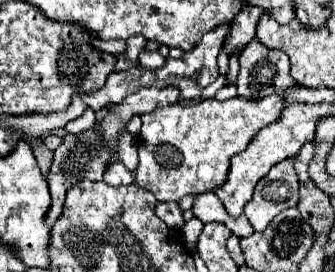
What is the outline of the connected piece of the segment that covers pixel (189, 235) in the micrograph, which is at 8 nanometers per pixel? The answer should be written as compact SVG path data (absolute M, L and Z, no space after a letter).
M193 217L193 219L189 219L189 221L185 223L185 227L181 229L181 233L183 233L185 241L187 241L187 243L185 243L187 249L193 249L193 247L197 245L197 237L199 237L201 229L203 229L203 221L197 219L197 217Z

